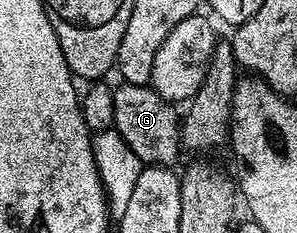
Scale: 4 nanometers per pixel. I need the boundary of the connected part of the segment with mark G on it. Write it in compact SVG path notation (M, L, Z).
M122 83L114 91L115 118L113 128L122 136L127 146L145 166L176 165L177 155L182 155L181 120L170 101L164 100L152 87Z

